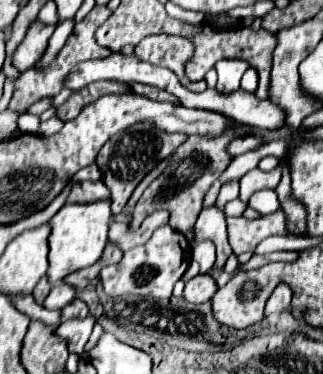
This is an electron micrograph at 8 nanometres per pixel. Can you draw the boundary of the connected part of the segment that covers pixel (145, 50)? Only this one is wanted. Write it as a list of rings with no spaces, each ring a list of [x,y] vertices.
[[[151,35],[151,37],[145,37],[135,47],[135,55],[141,55],[141,61],[147,61],[151,65],[163,65],[163,67],[171,69],[179,77],[179,83],[183,87],[187,87],[189,91],[201,93],[201,91],[207,89],[205,81],[195,81],[193,83],[183,73],[185,63],[193,55],[193,45],[185,37],[173,37],[173,35]]]

